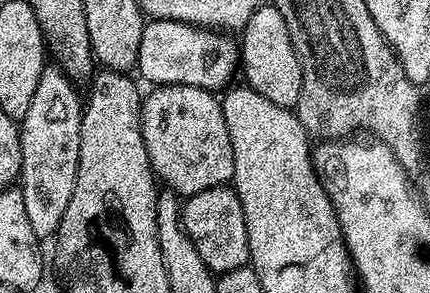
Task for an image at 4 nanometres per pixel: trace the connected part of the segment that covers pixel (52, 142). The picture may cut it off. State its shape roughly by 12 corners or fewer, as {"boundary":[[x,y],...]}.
{"boundary":[[44,68],[19,125],[17,182],[40,239],[77,183],[84,102]]}

